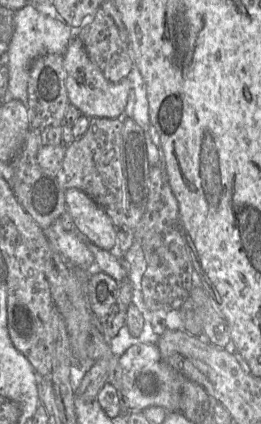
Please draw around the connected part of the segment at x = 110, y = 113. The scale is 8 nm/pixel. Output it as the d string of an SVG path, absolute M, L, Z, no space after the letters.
M75 36L69 43L64 57L64 68L67 73L66 90L70 104L89 118L118 118L125 110L131 83L126 77L119 82L108 81L101 69L88 57L82 41Z

